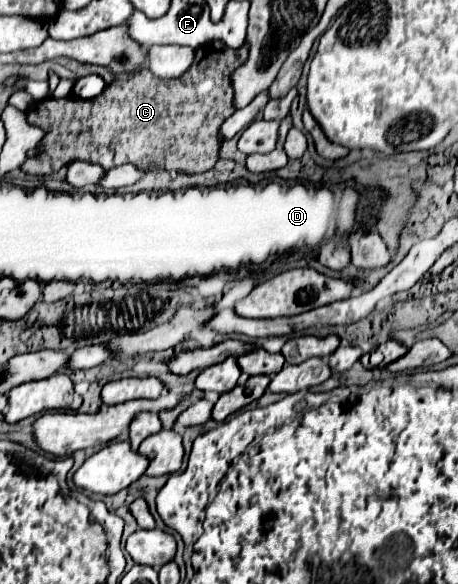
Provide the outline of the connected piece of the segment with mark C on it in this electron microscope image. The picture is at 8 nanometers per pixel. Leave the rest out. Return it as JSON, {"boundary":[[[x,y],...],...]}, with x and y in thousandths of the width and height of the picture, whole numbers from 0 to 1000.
{"boundary":[[[461,70],[430,84],[439,101],[421,108],[391,135],[347,135],[325,118],[308,118],[282,135],[251,135],[238,142],[221,163],[203,170],[142,166],[142,170],[94,170],[68,176],[59,190],[59,207],[98,224],[98,235],[81,248],[81,265],[59,272],[46,289],[63,300],[107,300],[129,293],[138,283],[159,276],[199,276],[221,283],[229,293],[286,279],[303,289],[334,293],[360,289],[382,296],[430,300],[469,286],[483,255],[478,221],[496,200],[513,193],[504,125],[531,111],[544,98],[544,77],[531,74],[522,84],[496,80],[487,70]]]}

